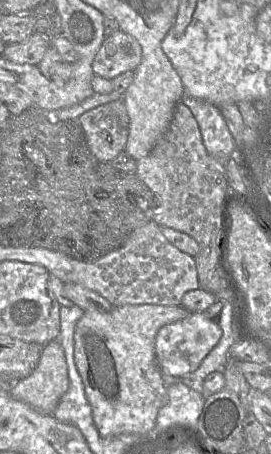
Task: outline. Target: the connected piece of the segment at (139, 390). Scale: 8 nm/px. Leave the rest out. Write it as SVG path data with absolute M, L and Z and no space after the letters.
M151 304L115 306L108 313L84 312L74 331L74 362L92 409L94 424L101 436L148 434L154 428L157 414L166 404L165 380L155 355L155 336L161 327L183 320L188 314L182 306Z

